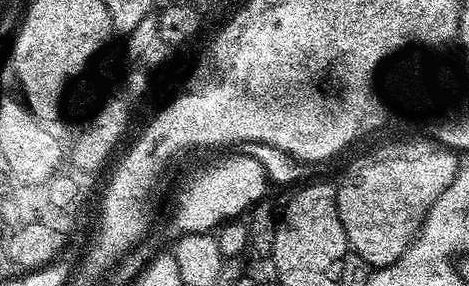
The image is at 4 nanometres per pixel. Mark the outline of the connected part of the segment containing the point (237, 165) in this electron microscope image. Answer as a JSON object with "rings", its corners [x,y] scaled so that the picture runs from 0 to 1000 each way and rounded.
{"rings":[[[520,531],[471,552],[416,598],[382,664],[365,769],[369,822],[452,808],[520,752],[571,682],[569,650],[574,626],[561,580]]]}

